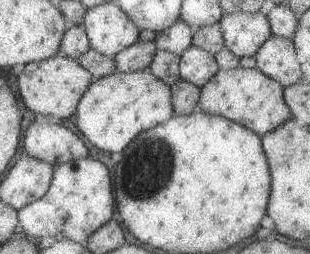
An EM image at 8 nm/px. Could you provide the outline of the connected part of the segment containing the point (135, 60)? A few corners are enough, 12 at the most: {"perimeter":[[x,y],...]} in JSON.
{"perimeter":[[155,40],[134,43],[115,56],[118,70],[150,69]]}

